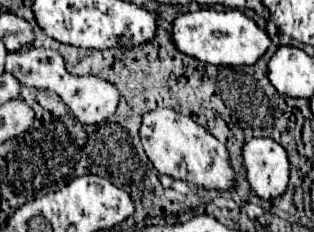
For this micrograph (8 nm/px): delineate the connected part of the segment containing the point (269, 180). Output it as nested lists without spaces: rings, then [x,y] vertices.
[[[253,138],[243,146],[243,166],[251,192],[263,200],[281,196],[289,182],[289,160],[281,144],[271,138]]]

